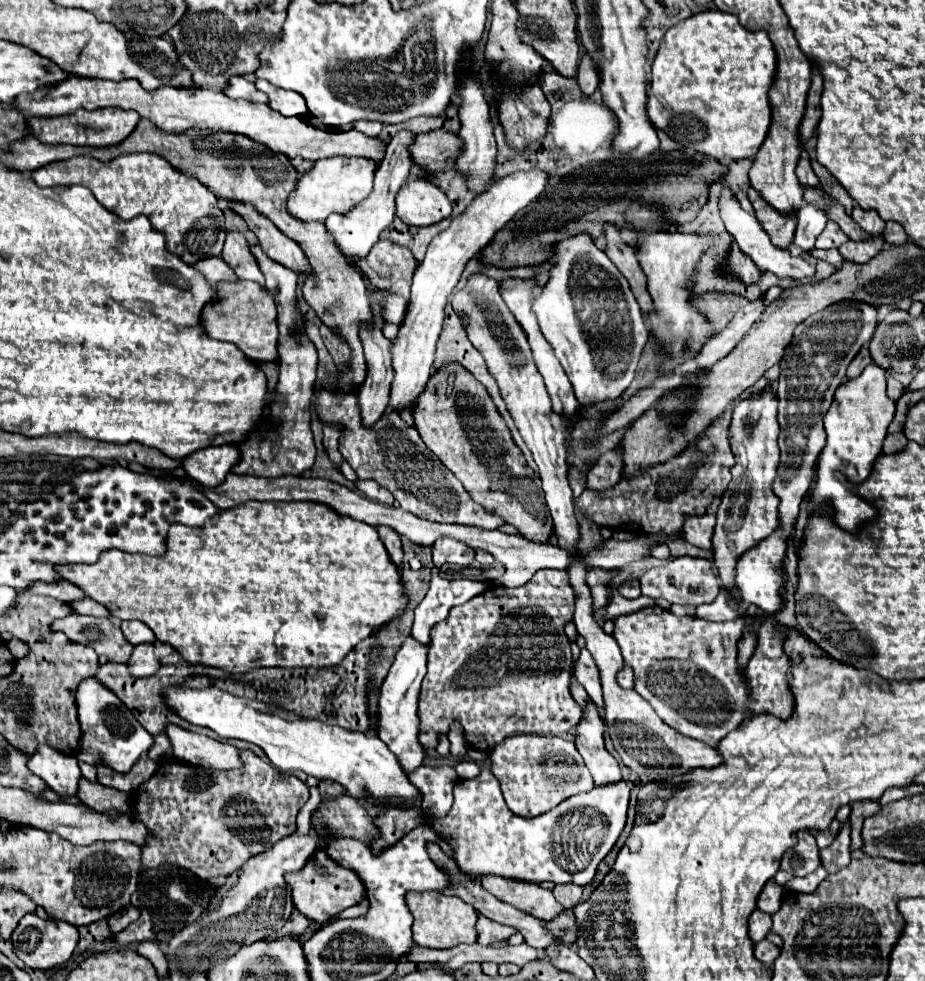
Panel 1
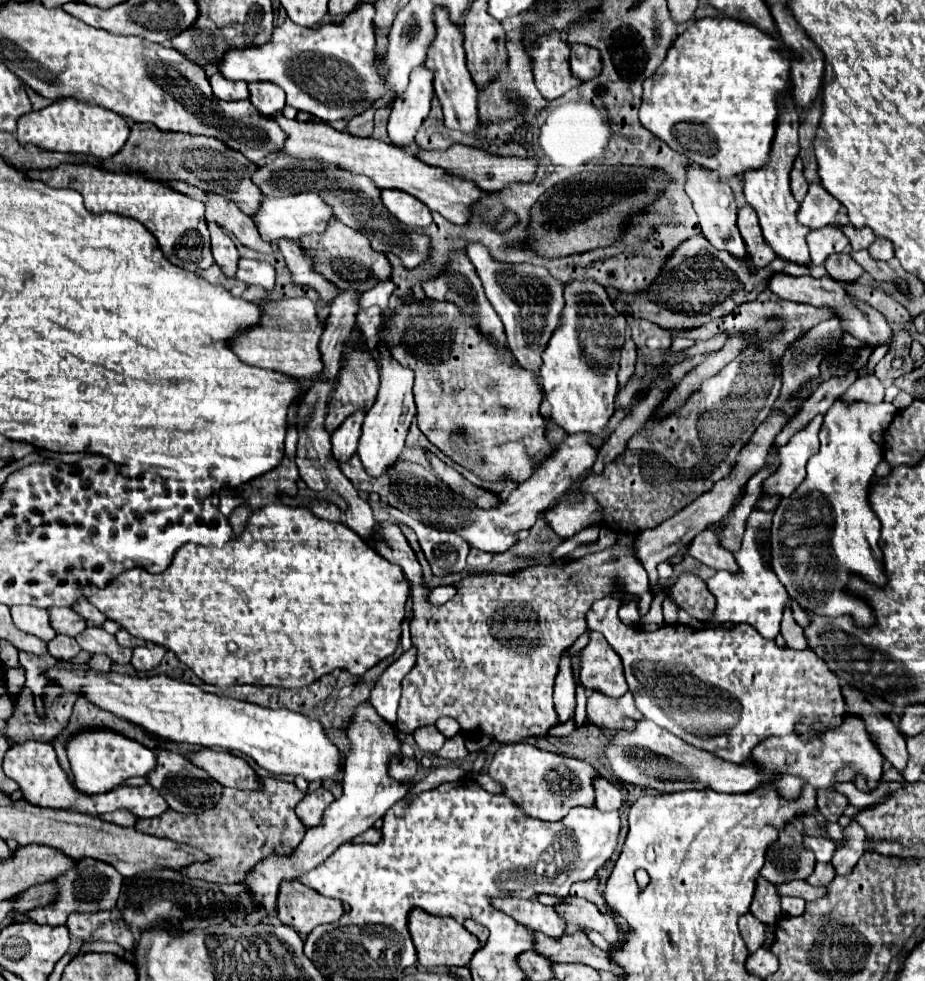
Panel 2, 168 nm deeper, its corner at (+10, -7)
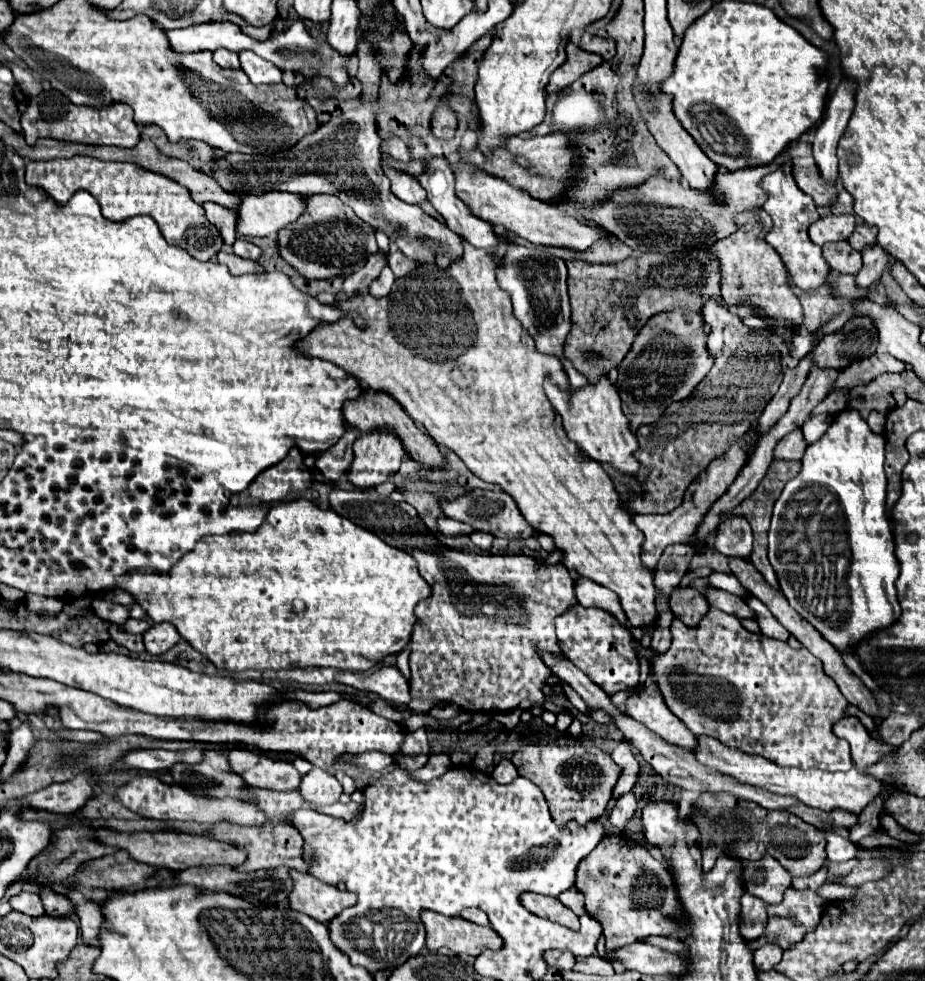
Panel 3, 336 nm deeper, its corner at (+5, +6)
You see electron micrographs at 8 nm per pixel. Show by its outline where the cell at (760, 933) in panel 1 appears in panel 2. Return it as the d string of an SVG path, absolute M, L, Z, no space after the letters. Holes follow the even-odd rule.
M750 913L740 917L740 933L744 937L744 943L748 947L750 953L754 953L756 949L760 949L764 945L764 923L754 919Z

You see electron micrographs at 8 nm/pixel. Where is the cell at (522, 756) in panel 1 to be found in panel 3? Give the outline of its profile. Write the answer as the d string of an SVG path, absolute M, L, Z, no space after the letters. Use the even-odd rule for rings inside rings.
M527 744L521 746L513 756L511 762L517 766L519 776L529 778L533 784L541 788L545 794L545 800L549 804L551 816L555 816L555 822L559 826L565 826L567 820L577 818L579 824L585 824L591 818L599 818L611 800L613 788L617 784L617 778L621 774L621 768L611 760L609 754L593 748L587 750L579 744L575 746L557 746L557 744ZM575 760L593 760L593 770L587 766L575 762Z

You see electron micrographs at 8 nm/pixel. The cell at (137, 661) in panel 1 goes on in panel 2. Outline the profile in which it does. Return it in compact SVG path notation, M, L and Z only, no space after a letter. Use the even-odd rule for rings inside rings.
M150 645L150 647L138 647L134 649L134 657L132 657L132 665L138 673L146 673L152 671L164 657L166 649L160 645Z

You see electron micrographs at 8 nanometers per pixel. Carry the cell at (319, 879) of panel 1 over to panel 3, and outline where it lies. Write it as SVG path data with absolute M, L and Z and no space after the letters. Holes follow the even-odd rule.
M291 870L289 874L293 878L289 906L323 924L327 924L331 918L335 918L343 908L353 906L357 902L353 892L327 886L305 872Z

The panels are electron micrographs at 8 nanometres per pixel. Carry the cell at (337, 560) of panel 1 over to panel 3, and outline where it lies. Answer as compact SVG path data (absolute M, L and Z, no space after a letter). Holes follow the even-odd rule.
M299 498L295 502L270 506L265 522L255 533L239 532L227 535L209 535L201 538L189 554L185 554L169 572L153 572L153 570L131 570L129 574L123 574L117 578L117 588L129 592L135 602L145 610L147 618L153 624L171 622L181 638L185 638L199 654L203 654L217 670L229 670L229 672L243 672L243 670L291 670L291 668L311 668L311 666L333 666L339 670L349 672L363 672L373 668L377 662L381 662L389 654L401 652L409 638L415 620L413 608L419 600L427 598L431 594L429 584L421 578L415 560L393 546L387 546L381 538L377 538L373 532L367 532L347 518L341 518L333 510L321 510L317 504Z

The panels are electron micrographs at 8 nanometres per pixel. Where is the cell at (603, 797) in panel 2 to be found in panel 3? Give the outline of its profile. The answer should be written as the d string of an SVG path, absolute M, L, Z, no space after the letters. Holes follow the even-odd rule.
M631 792L623 794L621 798L617 798L617 802L615 802L613 810L611 810L611 816L609 816L611 824L617 830L623 830L625 824L627 824L627 820L633 816L635 810L637 810L637 798Z

